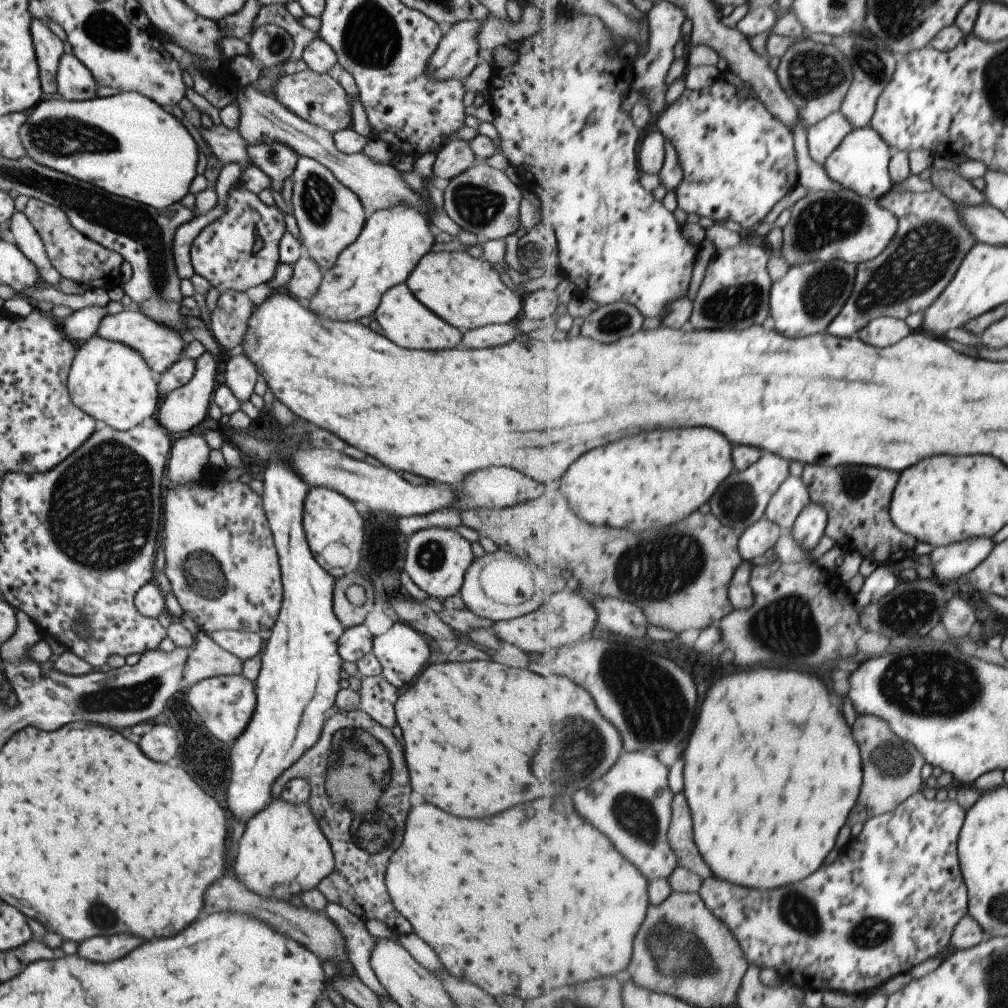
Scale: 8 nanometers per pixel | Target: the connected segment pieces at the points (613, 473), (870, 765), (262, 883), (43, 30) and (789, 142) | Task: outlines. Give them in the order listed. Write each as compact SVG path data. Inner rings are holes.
M681 428L681 430L653 430L637 438L623 438L609 446L587 452L563 476L561 490L567 494L575 514L597 526L659 530L690 517L718 492L723 482L736 470L731 442L713 428Z
M859 714L855 722L855 738L859 738L859 746L863 746L864 783L859 806L855 806L855 814L849 818L853 826L861 822L867 823L871 818L887 812L894 812L895 808L919 793L925 787L922 771L926 763L917 747L901 740L891 730L891 726L877 716Z
M271 798L245 823L245 830L237 842L235 860L231 864L237 879L259 896L287 899L301 891L316 888L334 868L334 859L319 829L319 824L308 802L289 804L281 798Z
M31 17L29 34L39 70L40 90L45 96L51 96L56 93L55 70L59 56L63 54L63 44L39 18Z
M720 78L715 84L711 84L709 88L705 88L705 90L689 90L689 88L686 87L682 95L667 106L666 110L660 116L656 117L654 123L658 127L658 130L662 132L666 140L674 145L678 154L678 163L679 166L682 167L684 179L673 193L677 198L677 206L687 215L689 213L696 214L699 217L707 217L713 222L721 223L732 220L739 223L741 231L744 234L751 233L761 222L768 220L767 217L771 213L771 210L775 208L777 202L783 200L783 198L799 184L799 164L796 156L793 132L791 132L789 126L785 126L783 122L774 118L774 115L772 113L769 114L769 112L769 108L767 108L754 93L750 93L749 96L741 98L741 96L737 94L737 88L735 88L733 84L729 84L729 82Z

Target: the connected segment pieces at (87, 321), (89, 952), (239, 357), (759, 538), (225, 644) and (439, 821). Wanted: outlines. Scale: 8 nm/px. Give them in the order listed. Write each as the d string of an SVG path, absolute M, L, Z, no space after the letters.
M89 306L71 312L69 316L58 321L61 334L72 343L81 344L95 335L101 318L107 315L106 306Z
M115 934L115 936L103 936L103 938L89 938L81 944L77 944L77 958L93 960L93 962L111 962L133 948L137 948L143 940L135 938L131 934Z
M238 350L230 354L229 360L225 362L220 382L229 388L235 400L241 404L249 400L257 377L255 366L251 366L249 358Z
M764 517L740 537L738 543L740 554L744 560L753 561L778 545L782 534L783 530L779 523L775 524L771 519Z
M213 630L207 633L219 648L237 656L239 660L253 658L261 650L259 634L235 630Z
M571 796L539 798L481 820L455 818L439 810L437 806L417 804L410 808L405 818L402 840L399 848L389 858L384 882L391 905L410 923L412 932L437 955L444 970L463 982L478 986L479 990L496 1000L500 997L499 994L503 996L513 994L525 1001L525 998L535 998L545 990L553 992L555 986L561 986L561 984L577 984L577 982L585 982L587 978L601 980L603 977L615 976L621 970L628 969L634 957L635 938L638 937L639 930L646 922L652 906L650 880L633 862L621 856L621 852L617 852L617 848L605 834L601 834L595 826L591 826L585 818L579 816Z

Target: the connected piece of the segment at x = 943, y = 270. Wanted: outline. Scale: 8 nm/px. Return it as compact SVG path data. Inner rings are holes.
M936 187L929 192L887 192L879 206L897 216L898 234L878 258L858 265L854 293L827 330L839 338L857 336L876 318L905 319L914 312L925 313L954 281L967 254L978 244L975 234L963 224L959 206Z

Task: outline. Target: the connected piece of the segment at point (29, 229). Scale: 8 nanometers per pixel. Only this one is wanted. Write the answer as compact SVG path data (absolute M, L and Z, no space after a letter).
M14 211L9 218L9 230L15 240L14 246L19 248L19 251L31 264L35 264L36 268L46 272L45 278L55 290L59 288L60 275L51 270L51 264L43 250L43 244L37 236L37 232L33 230L33 226L29 224L29 220L22 212Z

